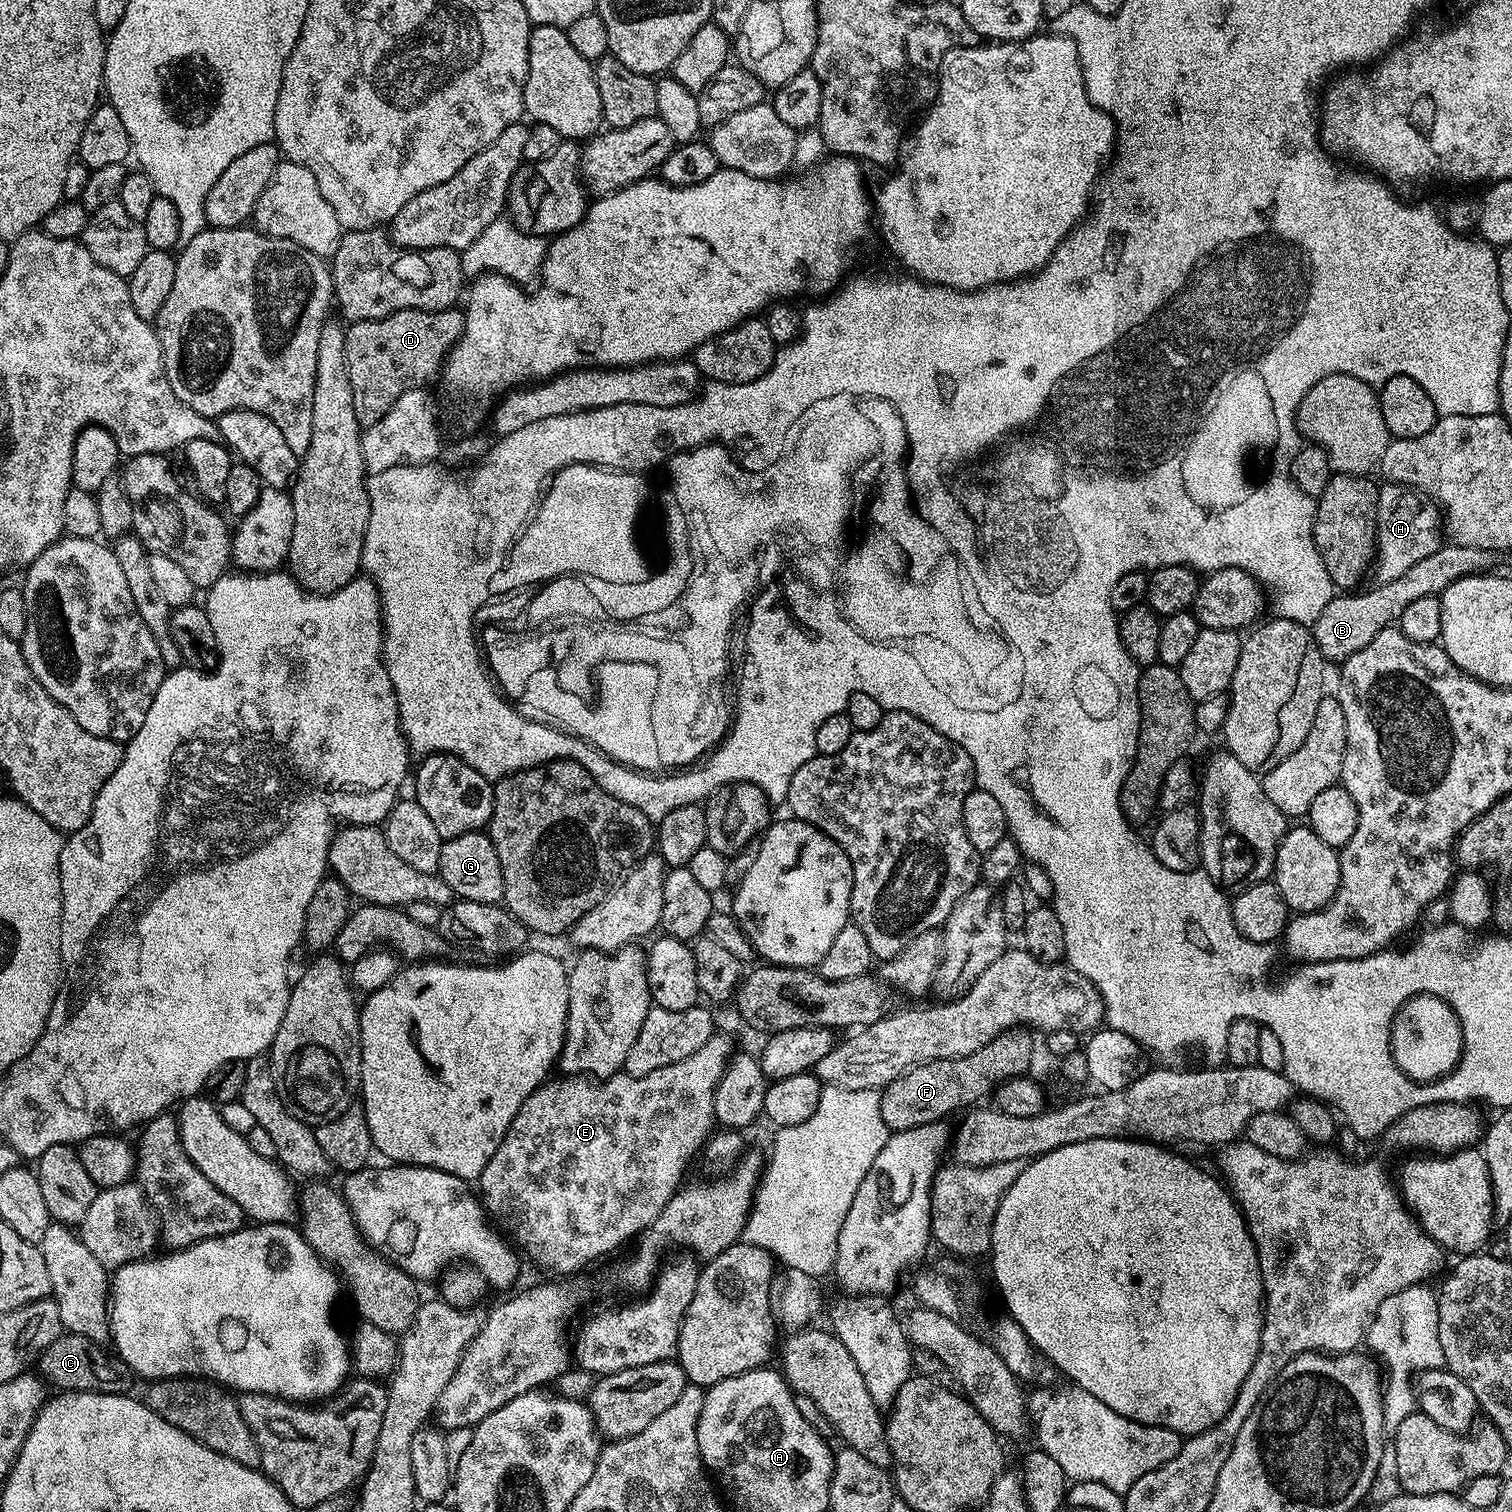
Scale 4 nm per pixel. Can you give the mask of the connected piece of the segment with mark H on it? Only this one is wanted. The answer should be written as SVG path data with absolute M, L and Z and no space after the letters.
M1388 486L1380 488L1380 503L1376 505L1376 551L1378 555L1374 560L1374 572L1376 568L1375 583L1377 585L1394 582L1394 578L1402 578L1402 574L1406 574L1406 570L1410 570L1414 562L1422 562L1422 558L1430 558L1430 554L1434 554L1442 547L1442 539L1440 540L1440 532L1442 536L1441 509L1415 491L1401 491L1396 486L1388 487L1392 489L1386 487Z

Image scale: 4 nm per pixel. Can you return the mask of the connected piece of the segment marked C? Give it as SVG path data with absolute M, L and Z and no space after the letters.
M61 1334L49 1348L40 1355L38 1372L49 1385L65 1392L97 1392L98 1394L131 1393L134 1373L132 1367L107 1347L81 1336Z

